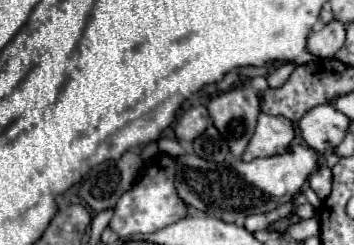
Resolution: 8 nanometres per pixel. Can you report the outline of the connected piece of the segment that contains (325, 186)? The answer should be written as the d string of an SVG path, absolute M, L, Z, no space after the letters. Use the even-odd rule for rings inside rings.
M318 168L312 176L310 176L310 180L308 180L308 184L310 184L310 188L318 194L318 198L320 200L324 200L328 194L330 194L330 190L332 190L332 172L330 172L330 168Z

